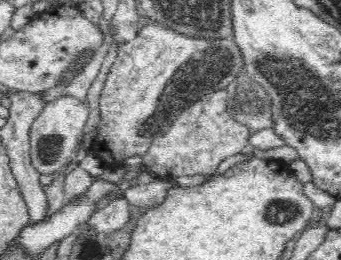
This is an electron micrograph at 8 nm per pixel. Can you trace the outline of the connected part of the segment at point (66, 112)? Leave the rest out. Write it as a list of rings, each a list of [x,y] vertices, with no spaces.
[[[71,93],[53,97],[51,101],[47,101],[43,109],[33,118],[28,129],[29,165],[37,173],[60,171],[67,162],[73,160],[88,113],[85,101]]]

